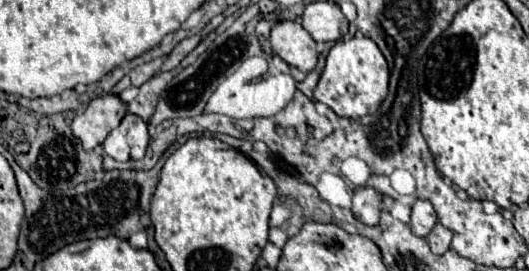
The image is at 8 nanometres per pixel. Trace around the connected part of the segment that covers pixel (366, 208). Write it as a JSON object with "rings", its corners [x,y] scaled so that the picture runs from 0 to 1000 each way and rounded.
{"rings":[[[675,690],[667,712],[667,793],[694,823],[694,830],[713,830],[716,823],[716,786],[724,771],[720,720],[705,690]]]}

